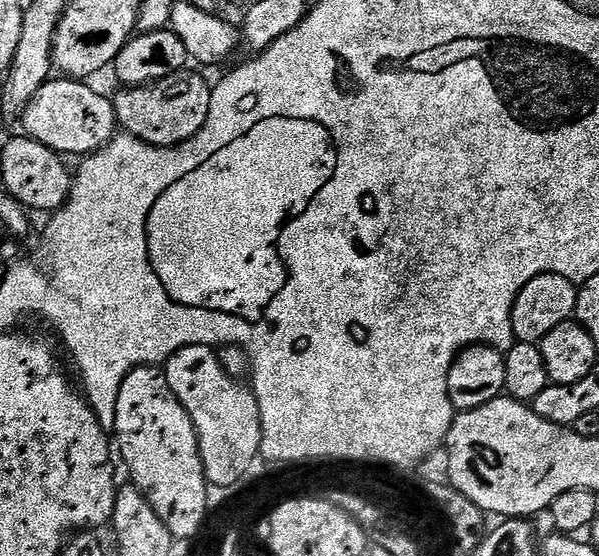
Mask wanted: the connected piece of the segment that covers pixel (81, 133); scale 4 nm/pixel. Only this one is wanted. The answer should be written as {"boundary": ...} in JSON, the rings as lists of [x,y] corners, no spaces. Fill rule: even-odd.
{"boundary":[[[50,79],[27,103],[20,124],[25,125],[24,136],[43,143],[57,153],[88,155],[102,147],[118,132],[117,116],[113,102],[97,95],[81,79]]]}

